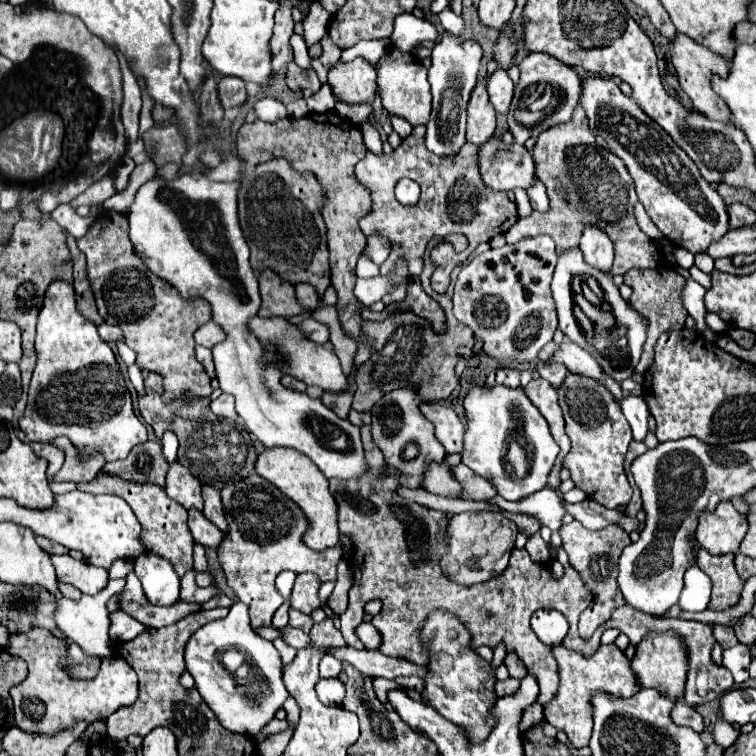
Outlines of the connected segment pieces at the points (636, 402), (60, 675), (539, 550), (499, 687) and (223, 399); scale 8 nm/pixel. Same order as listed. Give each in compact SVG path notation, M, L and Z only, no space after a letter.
M627 396L617 400L621 406L621 412L625 414L627 422L631 424L633 438L635 440L645 440L647 436L647 418L649 418L649 408L641 396Z
M33 628L25 634L13 634L5 650L27 662L29 676L11 690L15 704L15 724L27 732L57 734L61 728L73 726L77 720L95 722L99 716L111 716L121 706L129 706L137 698L137 672L119 656L101 660L101 668L93 680L73 680L61 664L67 658L67 642L55 638L45 628Z
M537 532L537 534L533 534L531 538L529 538L529 542L527 542L527 552L529 552L529 556L533 558L533 560L537 560L537 562L549 562L551 560L551 556L549 556L549 550L547 550L547 544L545 544L545 540L541 538L541 534Z
M507 678L505 682L495 682L495 694L497 694L497 698L501 698L501 696L513 696L517 692L519 684L521 682L517 678Z
M221 394L217 400L213 400L209 404L209 408L219 416L219 418L229 418L229 420L237 420L237 412L235 412L235 400L229 394Z

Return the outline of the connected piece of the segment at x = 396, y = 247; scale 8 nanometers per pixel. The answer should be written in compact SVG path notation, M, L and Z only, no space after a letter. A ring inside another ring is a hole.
M415 126L413 132L407 138L403 138L401 146L395 148L391 154L367 152L367 156L355 166L355 176L365 188L371 190L371 210L369 210L367 216L363 216L359 220L361 232L365 236L383 234L393 244L393 250L391 250L387 262L381 264L381 274L383 276L387 276L389 270L395 266L395 262L401 256L405 256L411 276L418 277L421 270L423 270L423 252L427 248L427 242L431 242L431 238L435 238L435 236L443 238L447 234L461 232L461 234L465 234L469 238L469 254L471 254L481 242L489 242L493 236L505 234L517 222L517 206L515 206L515 202L511 202L505 192L495 192L495 190L491 190L491 188L487 188L483 184L483 180L479 176L479 170L477 170L477 146L465 142L461 152L457 152L457 156L433 156L433 152L429 152L425 148L425 126ZM401 178L413 178L421 186L421 198L419 198L417 204L403 206L395 198L393 190L395 190L395 184Z

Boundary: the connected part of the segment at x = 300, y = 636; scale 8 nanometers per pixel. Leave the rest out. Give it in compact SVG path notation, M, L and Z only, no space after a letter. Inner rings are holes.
M287 624L285 628L279 628L279 632L281 632L281 638L283 638L289 646L293 646L293 648L297 648L297 650L309 646L309 636L307 636L305 632L297 630L297 628L291 628L289 624Z

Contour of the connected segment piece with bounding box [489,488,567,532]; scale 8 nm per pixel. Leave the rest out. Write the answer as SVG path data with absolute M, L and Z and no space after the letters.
M543 488L539 492L533 492L533 496L525 496L525 500L517 500L517 502L501 500L501 496L495 496L489 500L489 504L503 510L503 512L531 516L531 518L539 520L541 526L547 526L553 532L561 528L563 516L567 514L563 496L551 488Z

